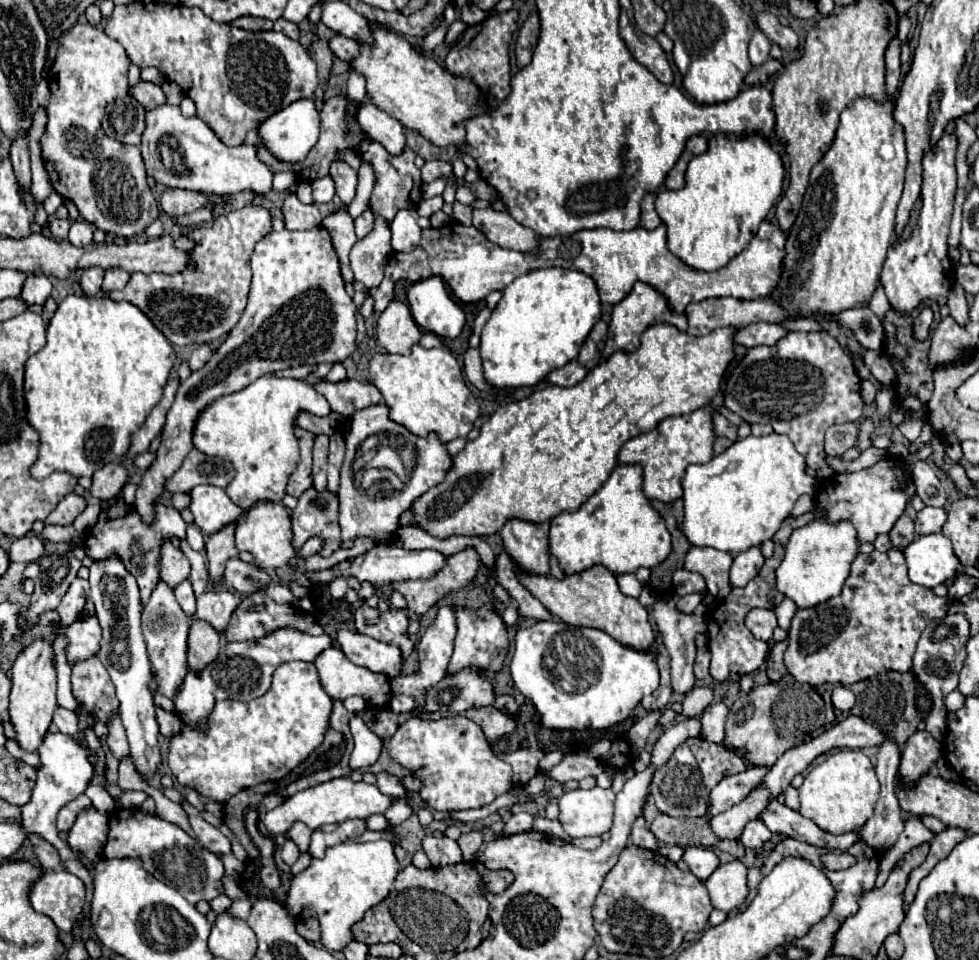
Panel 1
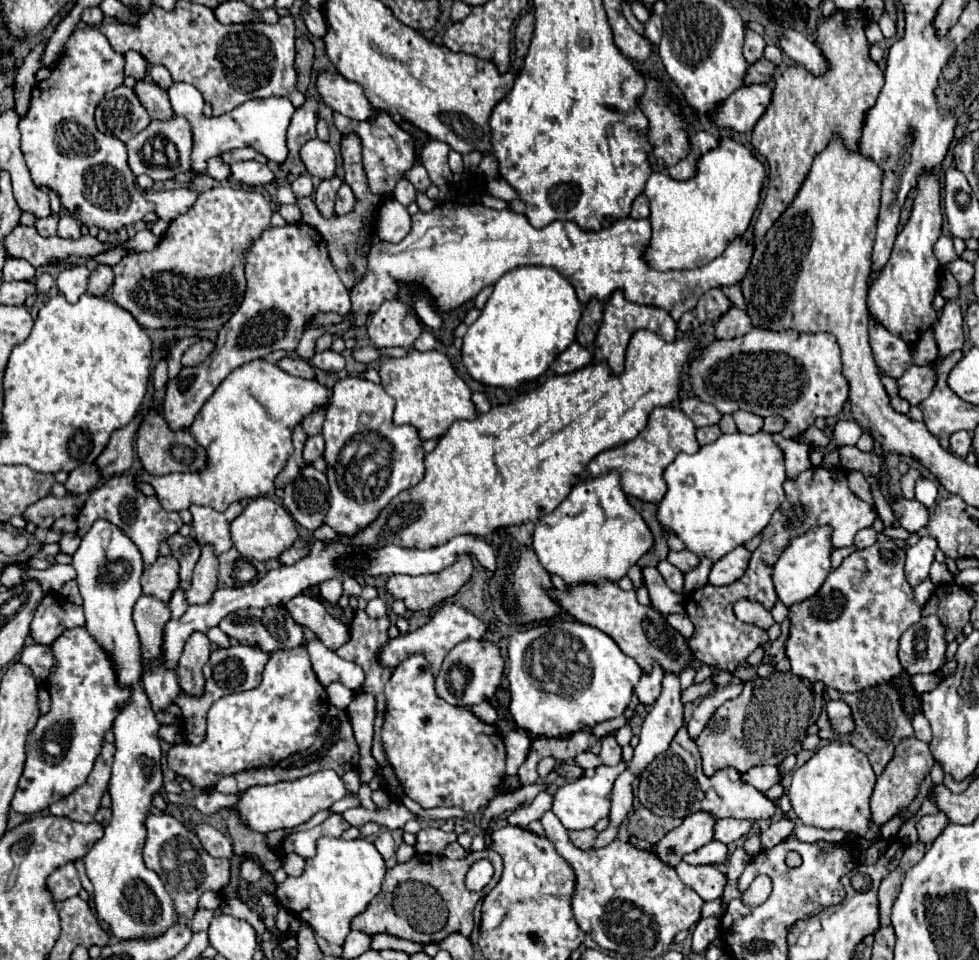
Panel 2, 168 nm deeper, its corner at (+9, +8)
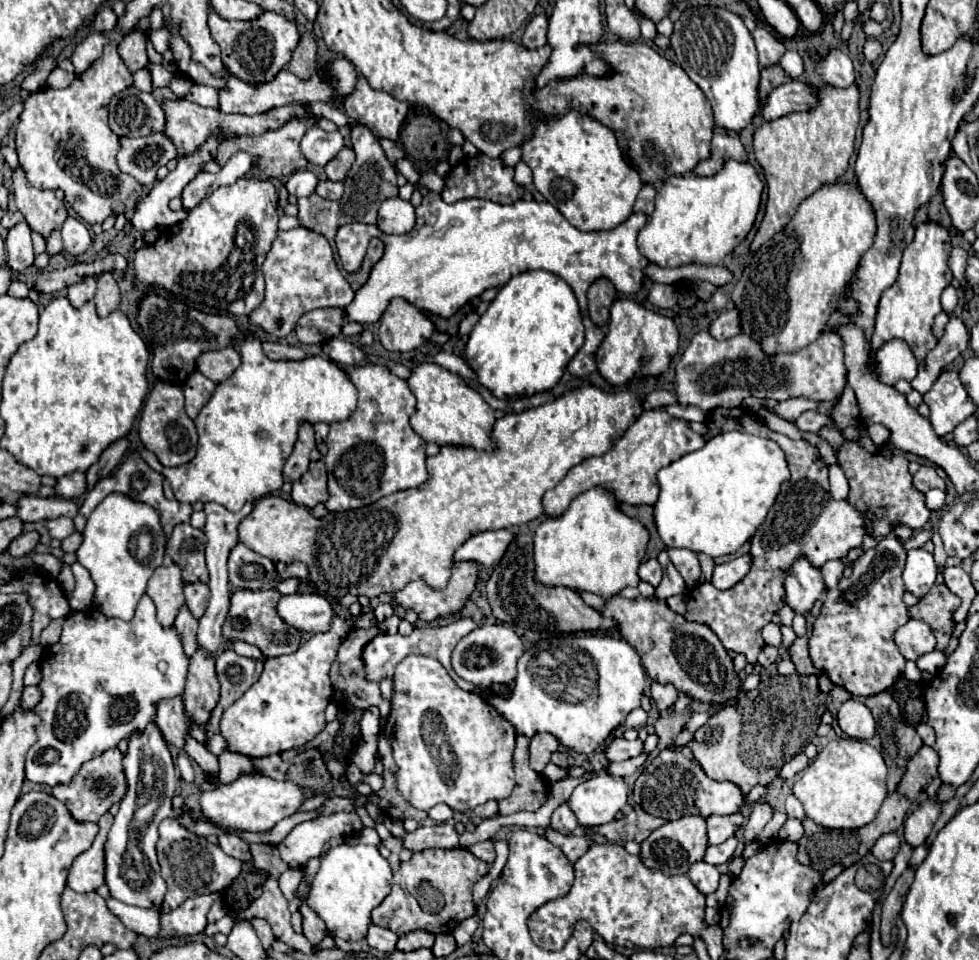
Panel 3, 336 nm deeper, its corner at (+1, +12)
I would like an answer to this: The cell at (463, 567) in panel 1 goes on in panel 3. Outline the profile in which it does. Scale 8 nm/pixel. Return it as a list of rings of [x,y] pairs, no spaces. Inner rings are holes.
[[[458,561],[458,563],[452,565],[452,575],[450,575],[450,581],[448,581],[448,585],[444,589],[432,589],[426,581],[416,579],[416,581],[410,581],[408,585],[404,585],[400,591],[396,591],[394,599],[404,609],[414,609],[420,619],[434,621],[438,617],[460,611],[462,605],[466,603],[466,599],[470,597],[470,593],[474,591],[476,581],[478,581],[478,563],[476,561]]]

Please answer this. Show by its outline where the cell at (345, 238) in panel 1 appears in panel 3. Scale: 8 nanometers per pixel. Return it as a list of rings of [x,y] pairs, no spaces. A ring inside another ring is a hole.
[[[344,147],[324,169],[326,169],[326,179],[328,181],[344,181],[350,167],[354,163],[354,151]]]

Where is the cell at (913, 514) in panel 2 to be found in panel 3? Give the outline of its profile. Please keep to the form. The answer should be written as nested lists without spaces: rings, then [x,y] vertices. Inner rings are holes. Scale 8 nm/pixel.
[[[864,431],[858,441],[842,443],[838,461],[850,483],[848,501],[862,513],[866,513],[866,507],[870,507],[878,517],[876,521],[868,519],[868,531],[872,531],[876,537],[892,533],[896,523],[908,525],[910,529],[922,529],[926,525],[930,519],[930,509],[924,503],[924,495],[912,487],[912,475],[908,473],[908,459],[904,455],[892,453],[888,445],[874,445]]]

